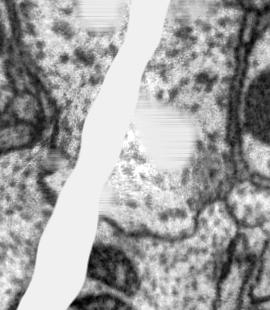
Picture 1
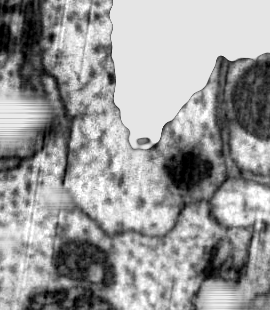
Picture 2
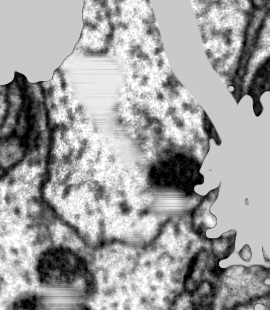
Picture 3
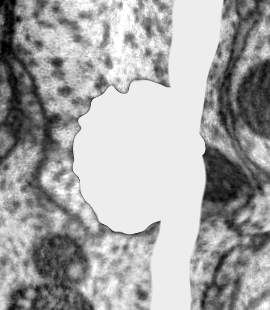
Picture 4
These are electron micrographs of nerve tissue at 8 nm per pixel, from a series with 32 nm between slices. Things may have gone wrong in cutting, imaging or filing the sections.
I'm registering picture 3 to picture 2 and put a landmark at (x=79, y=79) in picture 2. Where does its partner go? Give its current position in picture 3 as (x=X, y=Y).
(x=64, y=86)

